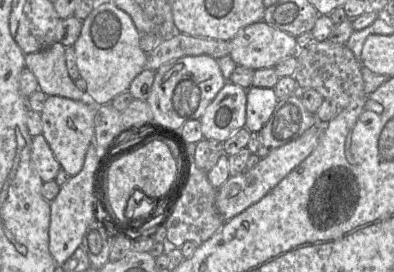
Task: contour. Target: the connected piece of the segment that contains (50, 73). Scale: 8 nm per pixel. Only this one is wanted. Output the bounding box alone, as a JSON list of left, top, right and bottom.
[25,42,86,100]

